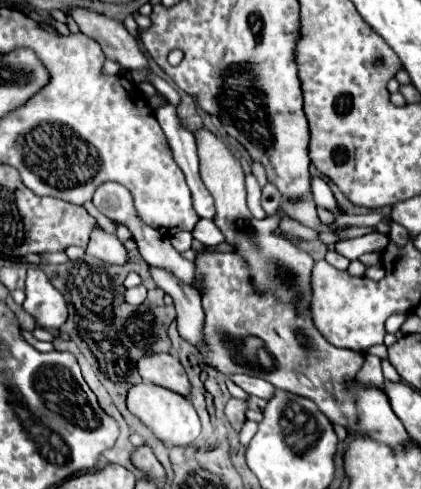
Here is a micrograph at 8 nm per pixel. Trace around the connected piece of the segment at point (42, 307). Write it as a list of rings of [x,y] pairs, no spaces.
[[[36,264],[28,266],[24,310],[30,312],[34,320],[46,330],[60,328],[68,318],[64,296],[50,284],[44,270]]]

